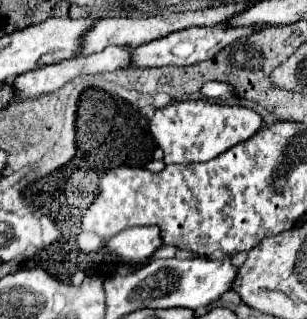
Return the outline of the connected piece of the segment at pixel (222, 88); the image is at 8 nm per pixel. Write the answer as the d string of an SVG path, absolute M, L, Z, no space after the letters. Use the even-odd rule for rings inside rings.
M207 81L207 83L201 87L201 93L203 93L205 99L217 99L217 97L221 97L223 93L227 93L227 91L231 91L231 89L233 89L233 87L227 85L225 81Z

